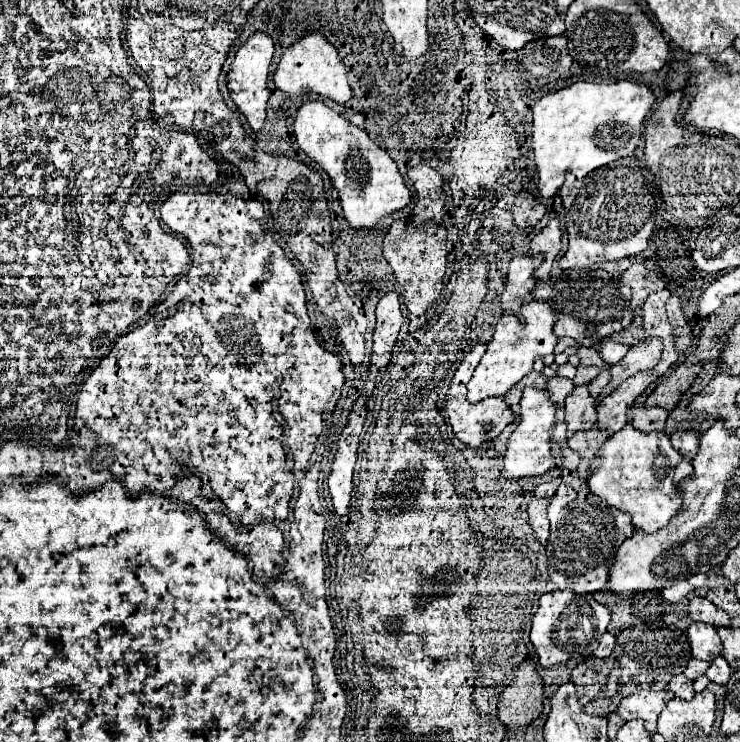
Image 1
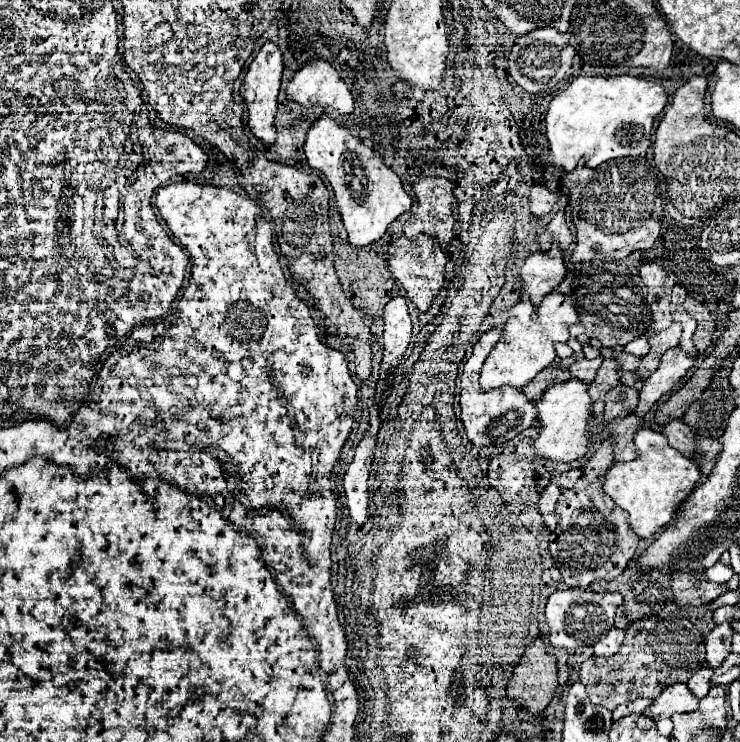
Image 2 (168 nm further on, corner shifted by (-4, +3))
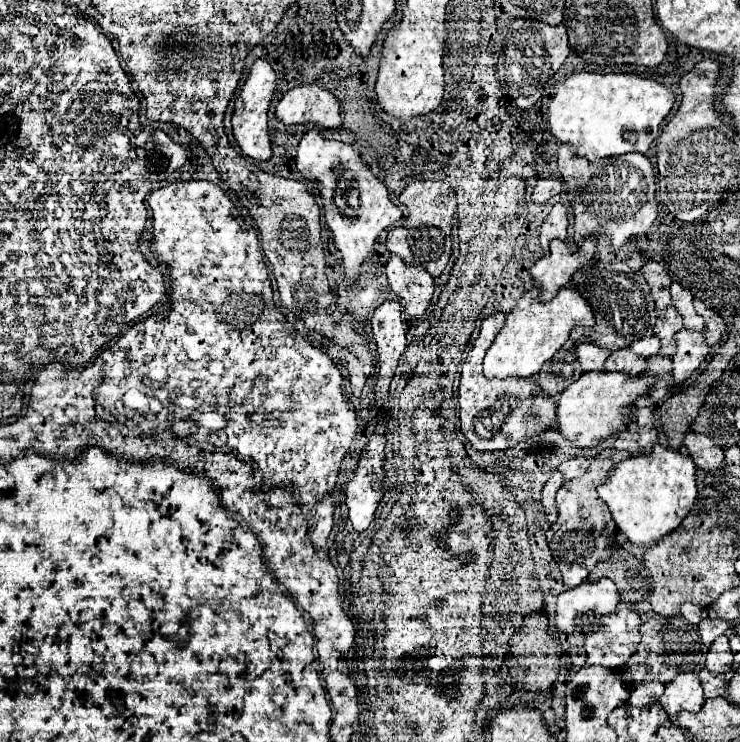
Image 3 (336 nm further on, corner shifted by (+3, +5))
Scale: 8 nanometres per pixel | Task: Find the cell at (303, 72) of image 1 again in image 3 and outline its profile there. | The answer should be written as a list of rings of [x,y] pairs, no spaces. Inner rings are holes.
[[[317,84],[289,90],[277,102],[275,116],[285,126],[297,126],[305,122],[319,124],[323,130],[337,130],[341,126],[341,110],[337,98]]]

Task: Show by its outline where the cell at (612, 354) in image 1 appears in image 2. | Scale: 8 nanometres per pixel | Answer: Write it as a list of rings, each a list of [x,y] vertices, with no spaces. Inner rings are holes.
[[[642,336],[642,338],[634,338],[632,342],[628,342],[624,346],[624,352],[628,354],[634,354],[634,356],[644,356],[648,352],[648,338]]]

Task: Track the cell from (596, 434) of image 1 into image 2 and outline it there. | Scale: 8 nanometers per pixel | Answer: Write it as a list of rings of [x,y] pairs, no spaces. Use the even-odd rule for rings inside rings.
[[[624,416],[616,418],[614,422],[604,422],[604,432],[608,434],[608,440],[612,442],[614,448],[614,460],[616,462],[626,462],[636,458],[636,450],[632,448],[632,432],[642,426],[642,420],[638,416]]]

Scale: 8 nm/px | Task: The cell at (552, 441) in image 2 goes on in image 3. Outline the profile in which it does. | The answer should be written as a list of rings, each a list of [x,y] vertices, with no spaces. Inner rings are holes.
[[[585,372],[557,398],[557,430],[577,448],[597,446],[601,440],[627,430],[629,418],[623,414],[623,410],[629,406],[635,408],[635,402],[647,396],[653,384],[653,376],[631,378],[625,372]]]

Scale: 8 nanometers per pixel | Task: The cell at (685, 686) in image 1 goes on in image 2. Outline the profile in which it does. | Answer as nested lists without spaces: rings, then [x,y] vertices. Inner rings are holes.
[[[698,668],[698,670],[690,676],[690,680],[688,680],[686,684],[688,684],[688,688],[692,690],[692,694],[694,694],[696,698],[702,698],[702,696],[708,694],[710,678],[712,678],[712,670],[710,670],[710,668]]]

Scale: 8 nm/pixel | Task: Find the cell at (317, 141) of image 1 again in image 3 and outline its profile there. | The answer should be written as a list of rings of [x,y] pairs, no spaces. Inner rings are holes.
[[[309,130],[297,146],[297,170],[305,180],[315,182],[321,204],[325,208],[325,222],[333,234],[335,246],[343,256],[345,276],[355,284],[359,280],[361,264],[373,254],[377,236],[401,220],[401,210],[389,200],[387,188],[371,174],[367,164],[359,158],[353,146],[325,140],[319,132]]]

